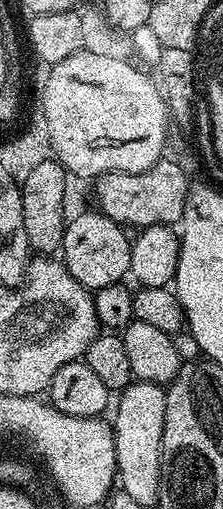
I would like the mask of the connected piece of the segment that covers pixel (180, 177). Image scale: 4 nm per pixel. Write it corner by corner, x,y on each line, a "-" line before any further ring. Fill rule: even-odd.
157,160
147,172
124,174
109,172
93,181
97,207
112,222
121,224
130,230
141,230
161,224
174,226
184,214
186,195
190,193
191,183
186,180
186,172
174,160

